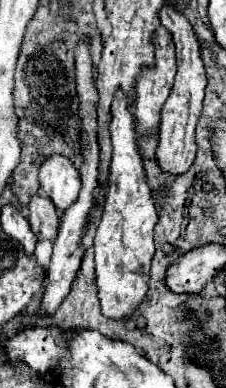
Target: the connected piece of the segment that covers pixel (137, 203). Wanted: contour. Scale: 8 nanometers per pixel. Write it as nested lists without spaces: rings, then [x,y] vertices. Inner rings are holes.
[[[116,92],[112,102],[110,136],[114,152],[112,152],[104,212],[98,222],[94,238],[96,284],[104,316],[112,320],[126,320],[136,312],[136,308],[140,308],[140,302],[146,300],[150,262],[154,256],[152,232],[154,224],[158,222],[158,214],[150,188],[144,178],[144,166],[136,144],[138,134],[134,132],[130,104],[122,92]]]

